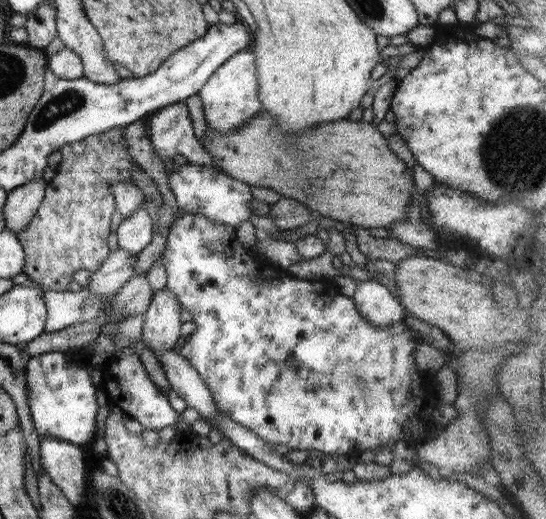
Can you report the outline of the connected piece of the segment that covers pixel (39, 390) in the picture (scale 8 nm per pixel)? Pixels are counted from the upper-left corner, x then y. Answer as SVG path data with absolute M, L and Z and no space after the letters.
M46 352L32 356L25 367L28 403L38 441L45 436L77 445L94 441L99 407L95 392L99 387L93 385L89 366L70 366L64 360L64 352Z

